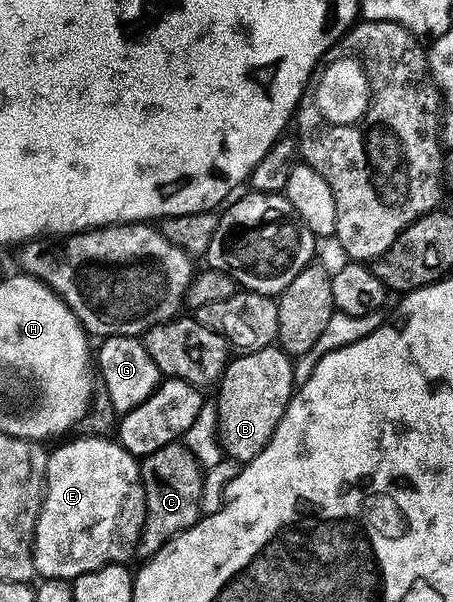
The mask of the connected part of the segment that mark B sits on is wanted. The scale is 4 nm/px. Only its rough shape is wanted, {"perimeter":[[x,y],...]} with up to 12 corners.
{"perimeter":[[271,346],[235,355],[217,385],[218,437],[245,462],[296,391]]}

